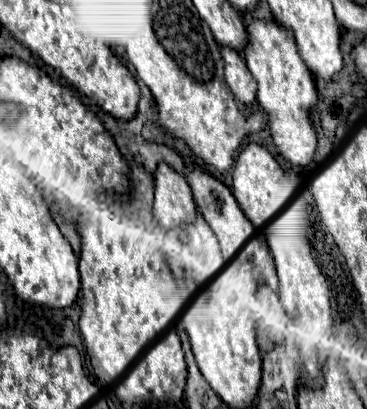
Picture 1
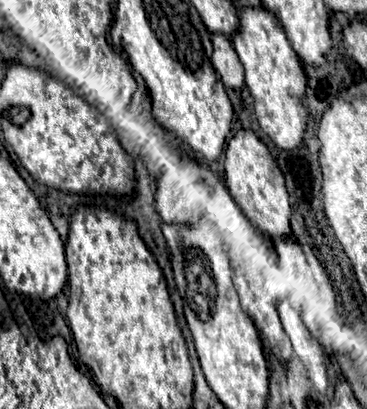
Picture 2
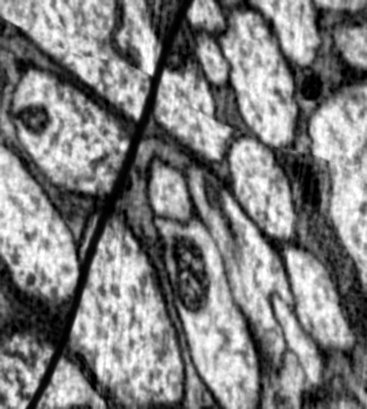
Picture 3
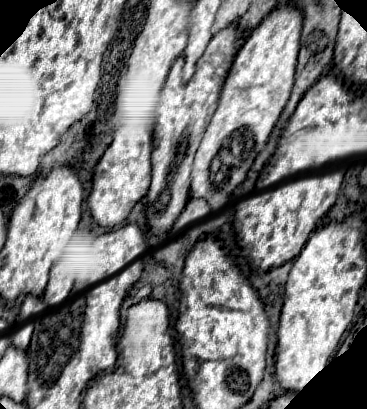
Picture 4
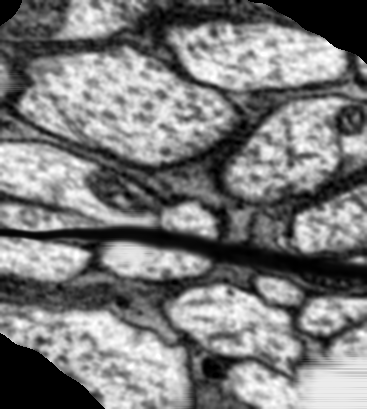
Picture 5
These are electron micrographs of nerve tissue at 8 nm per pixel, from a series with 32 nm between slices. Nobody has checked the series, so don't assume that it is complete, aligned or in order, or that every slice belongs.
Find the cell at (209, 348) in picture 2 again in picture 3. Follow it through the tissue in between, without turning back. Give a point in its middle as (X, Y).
(223, 350)

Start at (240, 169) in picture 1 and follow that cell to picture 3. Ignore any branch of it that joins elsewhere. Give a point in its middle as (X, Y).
(260, 185)

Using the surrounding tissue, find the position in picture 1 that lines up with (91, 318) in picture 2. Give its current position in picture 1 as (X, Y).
(102, 329)

